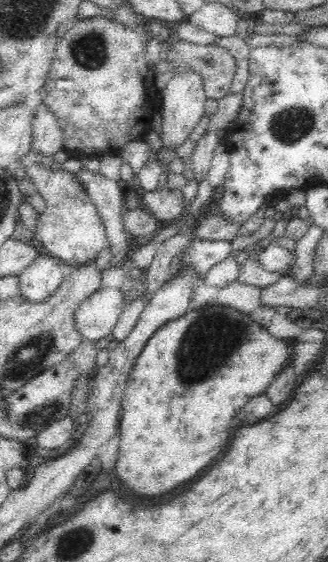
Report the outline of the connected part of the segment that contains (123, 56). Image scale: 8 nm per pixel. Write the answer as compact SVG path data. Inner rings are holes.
M104 16L90 17L82 20L77 20L73 25L57 40L56 50L50 63L50 70L47 79L45 80L44 86L39 90L41 99L46 107L56 116L60 128L63 133L63 150L77 157L103 157L108 153L119 152L126 144L133 141L139 141L144 139L145 134L150 130L152 124L153 115L160 109L160 92L152 86L153 75L152 67L153 64L146 59L146 43L148 43L150 36L145 30L144 20L139 21L139 25L130 29L123 23L114 21Z

